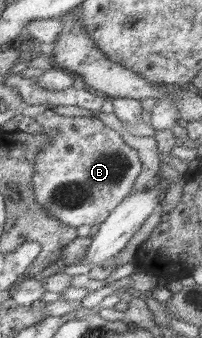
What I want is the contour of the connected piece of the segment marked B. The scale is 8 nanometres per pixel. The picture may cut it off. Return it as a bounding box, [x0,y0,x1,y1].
[32,109,142,228]

